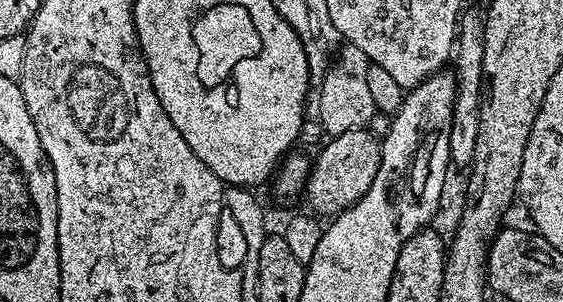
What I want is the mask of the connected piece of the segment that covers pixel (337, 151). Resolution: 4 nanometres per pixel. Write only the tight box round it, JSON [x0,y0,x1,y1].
[304,129,382,216]

